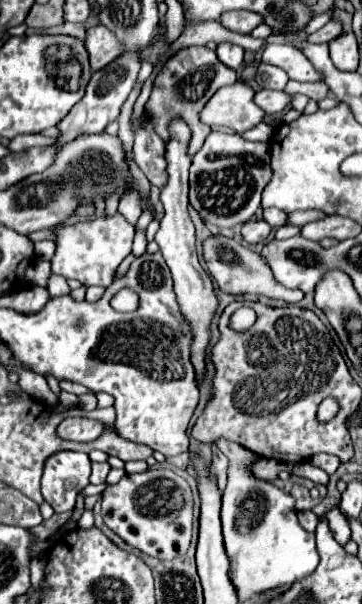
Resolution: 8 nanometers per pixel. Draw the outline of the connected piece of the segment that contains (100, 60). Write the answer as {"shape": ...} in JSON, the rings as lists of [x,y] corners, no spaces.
{"shape":[[[103,26],[89,28],[85,44],[87,44],[93,72],[101,70],[107,64],[111,64],[113,60],[117,60],[125,50],[123,44],[117,40],[117,36],[109,28],[103,28]]]}

